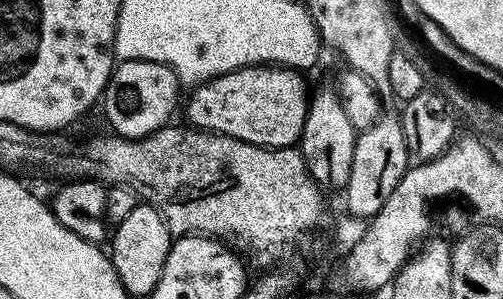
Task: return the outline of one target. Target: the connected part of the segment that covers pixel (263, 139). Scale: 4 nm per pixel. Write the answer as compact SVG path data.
M248 65L242 69L237 69L234 73L224 73L218 77L212 77L211 80L205 81L203 84L196 86L192 90L193 93L189 97L189 102L185 105L185 117L190 126L194 129L205 129L209 133L222 133L228 137L235 139L243 139L252 145L266 145L268 149L288 149L296 146L301 139L301 132L303 131L303 123L307 119L307 111L309 110L309 103L311 100L310 90L305 90L305 81L300 72L295 69L286 69L280 65Z

